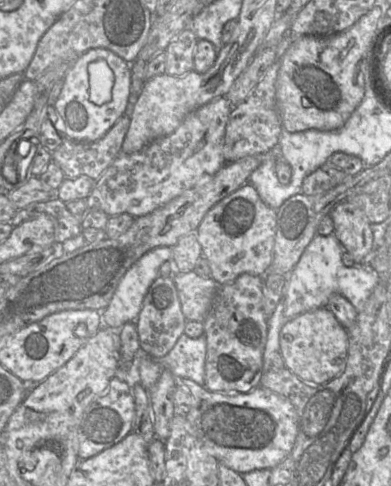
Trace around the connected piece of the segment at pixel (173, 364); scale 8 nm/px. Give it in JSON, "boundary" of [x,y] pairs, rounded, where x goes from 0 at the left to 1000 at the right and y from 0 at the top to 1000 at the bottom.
{"boundary":[[[471,685],[458,693],[448,712],[440,720],[414,737],[402,739],[404,747],[425,759],[432,759],[440,770],[448,774],[448,796],[450,796],[450,778],[481,778],[509,792],[522,794],[524,788],[524,741],[529,726],[529,698],[524,685],[506,695],[486,695]]]}

